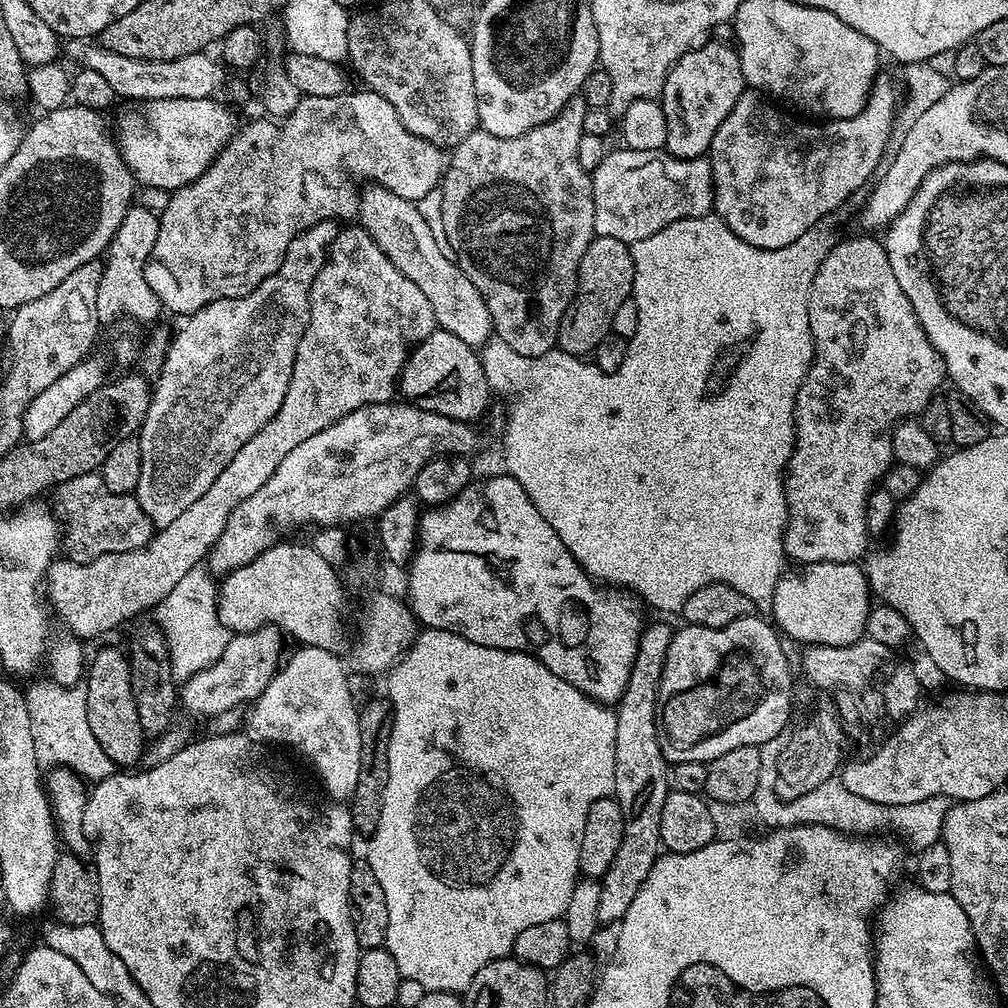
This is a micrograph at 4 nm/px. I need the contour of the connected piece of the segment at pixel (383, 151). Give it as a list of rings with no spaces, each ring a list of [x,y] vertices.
[[[349,90],[343,92],[341,96],[301,96],[298,106],[294,106],[291,114],[283,117],[279,122],[272,118],[250,121],[245,128],[243,125],[237,131],[236,135],[232,137],[232,141],[219,152],[212,165],[198,179],[192,184],[176,189],[167,197],[168,205],[165,206],[164,213],[161,211],[158,216],[160,222],[158,238],[155,239],[154,248],[149,254],[143,271],[150,290],[158,296],[160,303],[168,312],[170,310],[191,314],[202,310],[202,306],[206,306],[210,302],[229,300],[250,294],[250,290],[254,290],[262,281],[270,278],[270,274],[274,274],[278,270],[278,266],[284,261],[284,255],[290,242],[294,242],[294,238],[298,238],[306,230],[310,230],[310,226],[323,220],[343,222],[343,220],[353,219],[359,210],[360,192],[358,187],[356,188],[355,182],[352,181],[352,176],[365,176],[365,181],[371,182],[373,185],[380,185],[400,198],[413,201],[426,198],[426,194],[437,191],[446,167],[446,156],[442,149],[410,134],[410,130],[406,130],[406,126],[402,126],[398,114],[394,114],[394,106],[390,106],[390,102],[386,102],[386,98],[367,90],[359,91]]]

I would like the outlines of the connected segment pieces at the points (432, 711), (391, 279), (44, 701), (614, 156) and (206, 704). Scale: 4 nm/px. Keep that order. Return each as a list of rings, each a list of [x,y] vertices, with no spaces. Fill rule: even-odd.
[[[424,628],[413,642],[410,654],[400,657],[386,679],[386,699],[392,704],[393,726],[388,744],[389,784],[382,798],[380,822],[370,837],[372,858],[367,861],[375,877],[381,880],[383,893],[388,896],[389,929],[383,947],[394,954],[401,977],[420,983],[425,992],[463,994],[482,966],[505,959],[511,953],[514,938],[518,938],[522,930],[563,917],[566,906],[570,904],[570,894],[574,894],[574,886],[581,875],[580,847],[586,830],[586,814],[590,814],[594,802],[612,796],[616,790],[616,713],[609,705],[591,700],[582,694],[582,690],[558,678],[547,664],[534,662],[531,655],[478,646],[478,642],[470,642],[458,634],[437,628]]]
[[[354,226],[337,231],[334,242],[328,248],[328,257],[318,270],[318,278],[314,278],[314,286],[310,290],[310,318],[302,338],[298,342],[298,350],[294,358],[294,366],[290,374],[290,386],[286,386],[286,398],[282,398],[282,406],[278,406],[278,414],[230,458],[226,470],[214,478],[214,483],[198,502],[194,502],[170,526],[159,529],[150,543],[138,550],[126,550],[122,554],[102,554],[86,562],[74,562],[67,558],[53,560],[46,577],[46,599],[54,613],[55,619],[65,624],[67,631],[77,638],[84,636],[103,637],[104,633],[119,629],[119,624],[138,615],[139,612],[155,609],[157,604],[178,586],[178,581],[189,570],[194,570],[207,557],[218,542],[234,506],[238,502],[246,502],[258,486],[266,486],[266,478],[278,470],[278,462],[299,446],[318,434],[318,430],[326,430],[338,418],[342,418],[350,410],[358,410],[367,404],[386,404],[397,395],[400,372],[408,363],[409,355],[416,345],[430,334],[437,331],[434,307],[418,290],[418,286],[399,272],[379,248],[374,238],[361,226]]]
[[[51,678],[43,679],[24,692],[26,714],[30,714],[30,734],[41,765],[69,768],[88,782],[105,780],[107,776],[114,775],[118,770],[117,764],[106,756],[90,730],[85,689],[59,684]]]
[[[617,148],[617,152],[609,151],[590,173],[596,235],[618,238],[631,246],[642,238],[650,238],[650,234],[658,234],[670,222],[706,216],[713,211],[711,160],[680,160],[666,150]]]
[[[265,626],[253,632],[238,632],[228,637],[226,650],[206,670],[183,681],[178,700],[188,712],[209,718],[231,708],[239,709],[260,696],[282,663],[285,633]],[[245,703],[245,704],[244,704]],[[244,704],[244,705],[242,705]]]

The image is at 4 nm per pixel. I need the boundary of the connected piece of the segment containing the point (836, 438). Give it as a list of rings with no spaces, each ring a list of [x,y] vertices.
[[[860,234],[864,236],[852,236],[849,240],[833,243],[832,248],[826,254],[818,274],[814,274],[814,282],[810,290],[810,298],[806,305],[807,319],[812,321],[812,365],[804,375],[802,386],[796,395],[796,445],[792,447],[792,457],[788,460],[788,466],[784,473],[784,493],[788,503],[788,524],[784,528],[784,554],[789,561],[797,560],[797,565],[821,564],[822,562],[842,562],[843,564],[855,564],[865,559],[869,551],[870,533],[868,531],[868,495],[873,488],[883,481],[888,469],[892,467],[892,441],[890,433],[897,424],[909,419],[919,417],[943,384],[946,384],[946,371],[944,359],[940,352],[930,342],[926,330],[918,322],[914,314],[914,306],[910,306],[910,298],[898,286],[898,278],[894,278],[894,266],[890,266],[888,249],[883,243],[875,240],[875,235]]]

